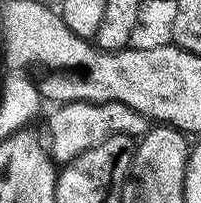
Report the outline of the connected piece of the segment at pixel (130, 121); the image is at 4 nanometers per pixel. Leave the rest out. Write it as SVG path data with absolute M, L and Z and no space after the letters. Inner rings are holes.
M63 102L49 114L45 122L45 134L49 137L47 153L54 163L64 164L75 160L95 144L107 140L116 134L125 134L134 140L151 128L150 119L119 102Z

